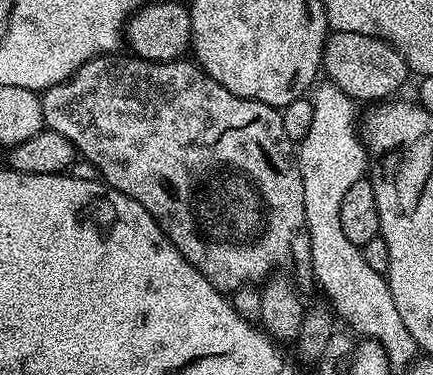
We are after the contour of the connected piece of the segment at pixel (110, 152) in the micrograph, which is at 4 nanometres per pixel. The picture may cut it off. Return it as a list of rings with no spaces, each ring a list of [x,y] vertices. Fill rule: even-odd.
[[[103,55],[88,59],[88,63],[81,65],[67,81],[56,83],[51,89],[45,90],[41,94],[43,126],[56,130],[60,135],[64,135],[64,139],[71,141],[75,150],[81,156],[83,153],[98,168],[97,176],[110,188],[120,191],[128,199],[136,199],[136,203],[140,203],[140,207],[144,207],[144,211],[148,211],[148,215],[156,219],[156,223],[177,247],[180,255],[184,255],[184,259],[188,259],[188,263],[192,263],[192,267],[196,267],[200,275],[207,277],[217,289],[233,291],[245,285],[262,283],[275,271],[289,271],[299,282],[309,282],[312,270],[310,236],[306,230],[304,211],[304,183],[298,166],[296,145],[284,131],[281,112],[273,105],[232,95],[228,87],[216,83],[216,79],[212,79],[204,70],[198,68],[193,60],[146,61],[133,55],[118,56]]]

